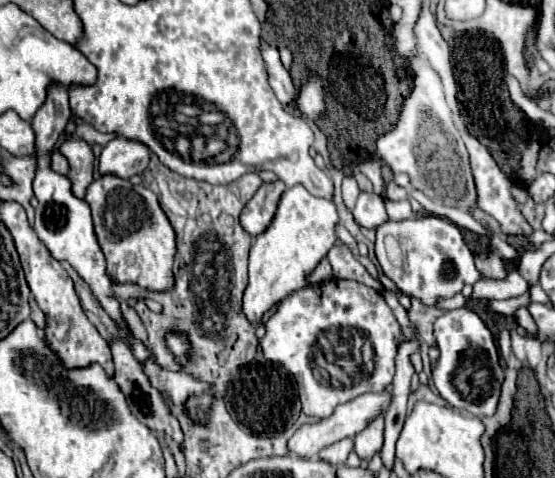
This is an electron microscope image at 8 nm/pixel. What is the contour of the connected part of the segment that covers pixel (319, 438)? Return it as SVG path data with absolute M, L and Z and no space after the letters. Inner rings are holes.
M383 390L383 392L375 392L375 394L363 394L363 396L357 396L357 398L349 400L349 402L345 402L345 404L339 404L329 418L299 426L299 430L289 438L287 450L289 450L289 454L311 460L311 458L315 458L319 454L319 450L323 450L325 446L331 446L333 442L339 442L339 440L343 440L347 436L355 438L377 414L387 410L389 402L391 402L391 392Z

